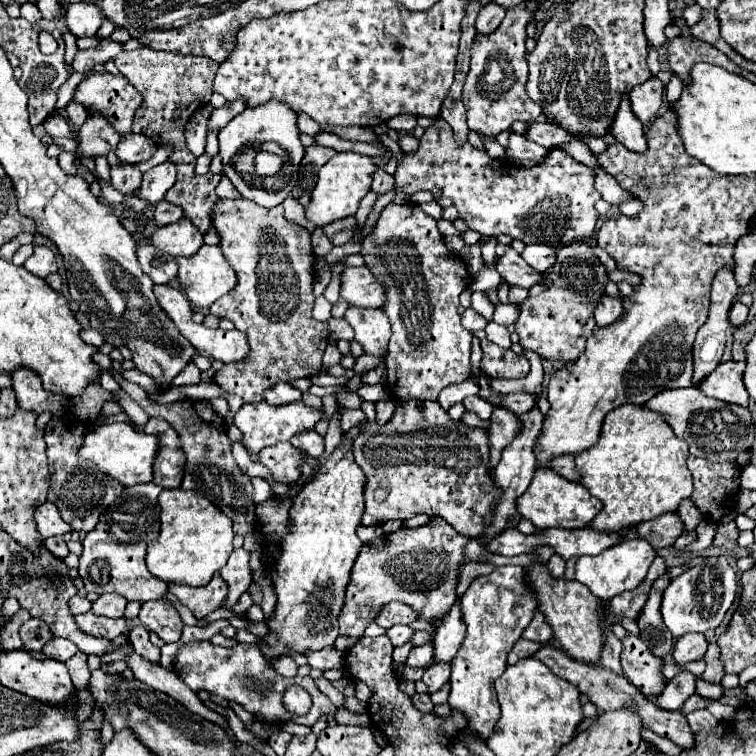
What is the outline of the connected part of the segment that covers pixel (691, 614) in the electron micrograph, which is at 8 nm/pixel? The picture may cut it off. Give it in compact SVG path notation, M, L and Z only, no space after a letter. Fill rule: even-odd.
M711 555L699 561L695 567L687 569L679 577L671 579L669 587L663 591L661 615L667 629L673 637L681 637L685 633L705 633L709 629L717 629L727 609L733 605L737 591L737 573L733 565L723 555Z

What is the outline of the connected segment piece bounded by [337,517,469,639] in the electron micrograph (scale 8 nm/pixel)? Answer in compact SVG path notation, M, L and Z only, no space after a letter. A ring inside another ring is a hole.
M433 517L431 525L417 529L401 527L395 533L363 543L351 571L345 605L337 617L339 633L355 639L363 637L365 627L377 619L377 613L389 601L407 603L421 615L421 619L439 623L457 601L457 565L465 557L463 549L467 541L469 539L461 537L451 525L447 525L447 521Z

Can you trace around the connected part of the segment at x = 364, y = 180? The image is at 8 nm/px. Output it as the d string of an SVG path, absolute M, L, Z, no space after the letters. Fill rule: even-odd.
M341 151L333 159L329 159L319 171L319 181L313 189L313 199L311 199L309 207L305 209L307 219L313 221L317 227L323 227L323 225L333 223L337 219L345 219L349 215L355 215L361 199L367 195L367 191L371 187L373 169L377 169L377 165L371 157L359 155L353 151Z

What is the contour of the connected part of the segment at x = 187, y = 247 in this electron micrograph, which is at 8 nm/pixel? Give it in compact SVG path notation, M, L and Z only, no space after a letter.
M183 217L183 221L157 227L151 243L173 257L191 257L203 245L203 235L187 217Z

